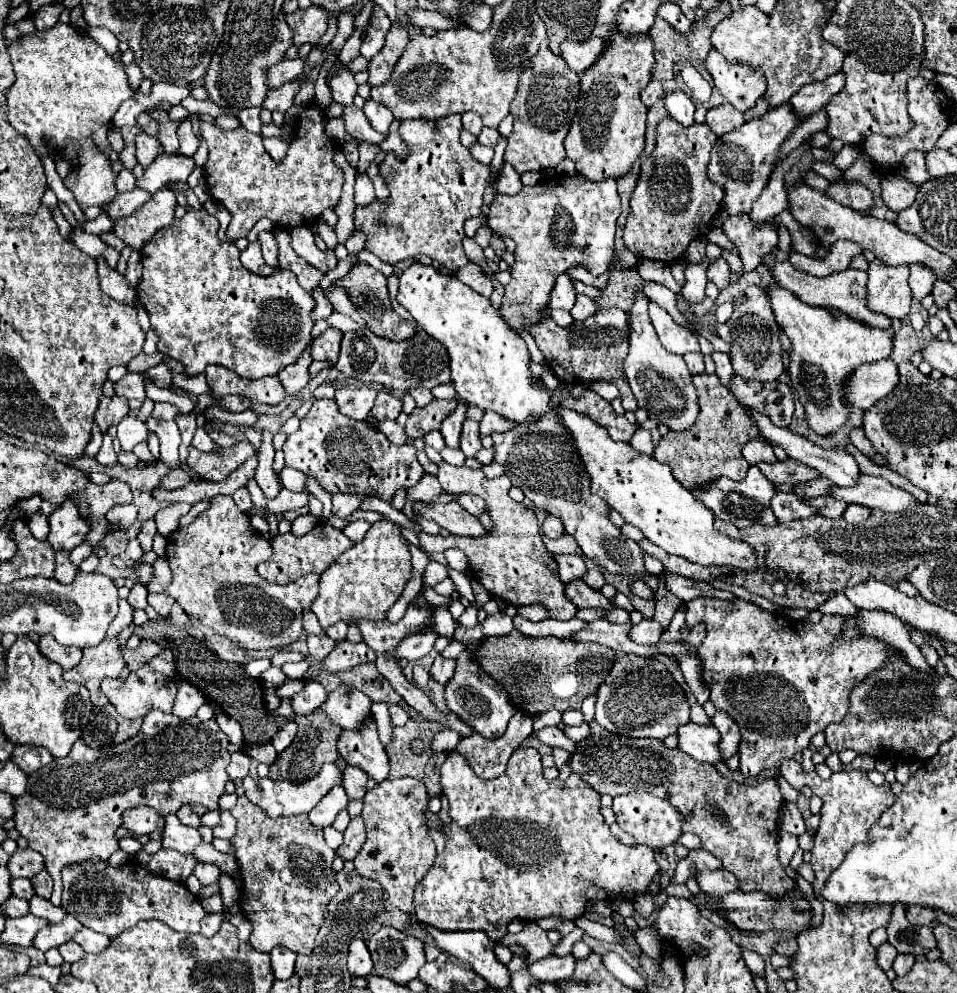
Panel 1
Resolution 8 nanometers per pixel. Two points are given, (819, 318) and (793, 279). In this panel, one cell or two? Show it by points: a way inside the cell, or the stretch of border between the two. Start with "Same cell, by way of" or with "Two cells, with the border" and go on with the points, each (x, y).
Two cells, with the border (774, 280), (780, 286), (784, 286), (784, 288), (796, 294), (802, 302), (810, 306), (830, 309)

